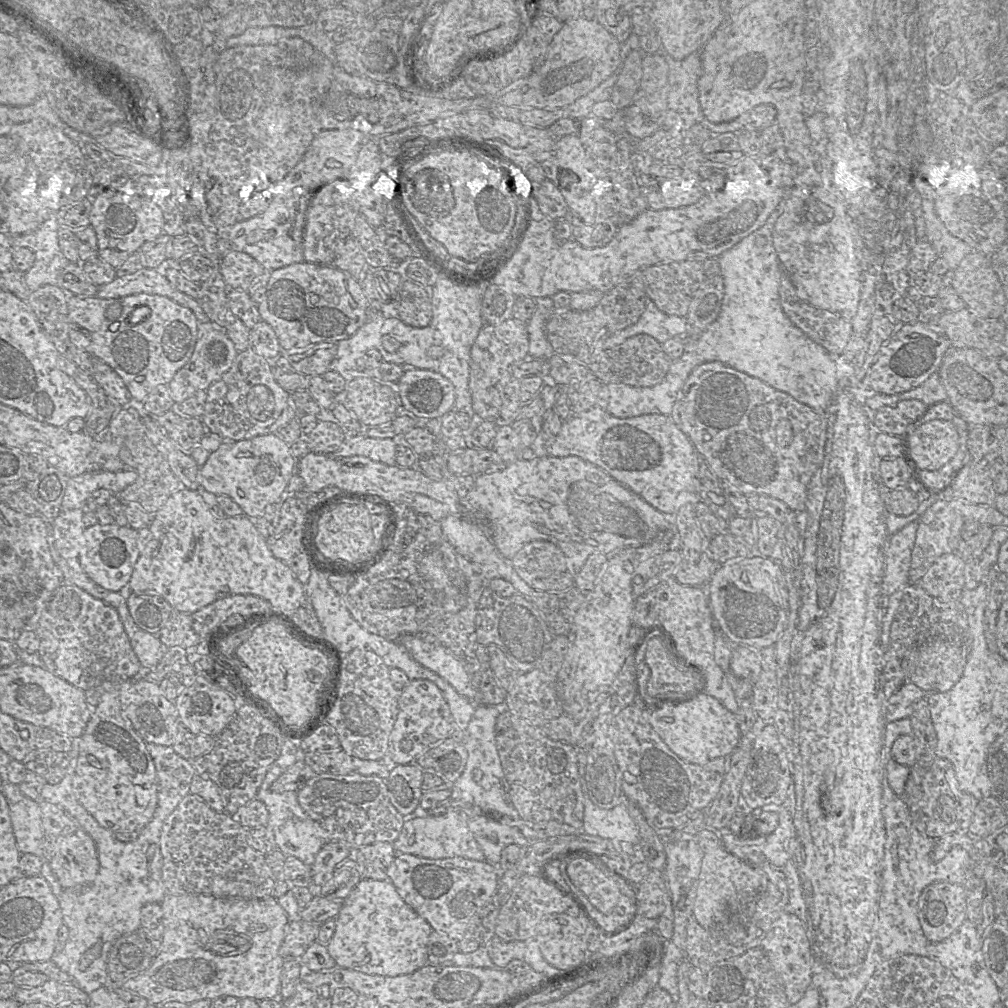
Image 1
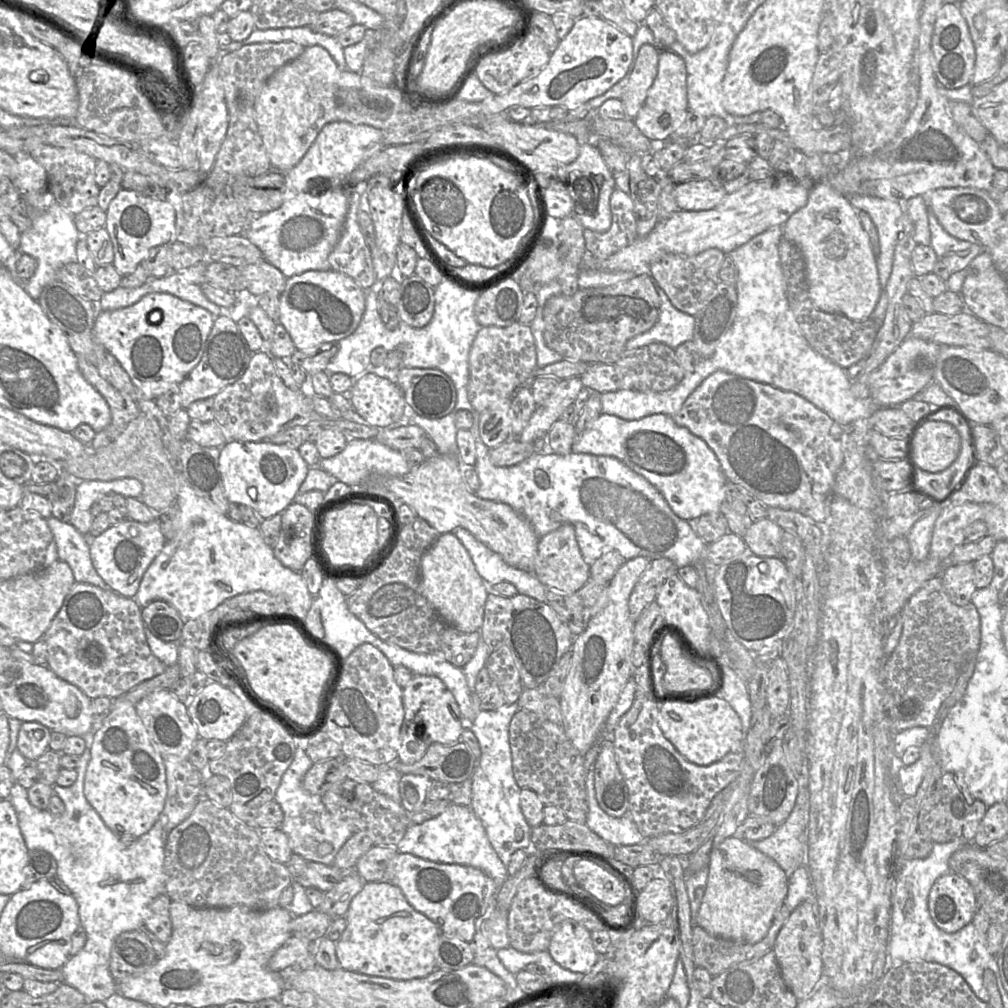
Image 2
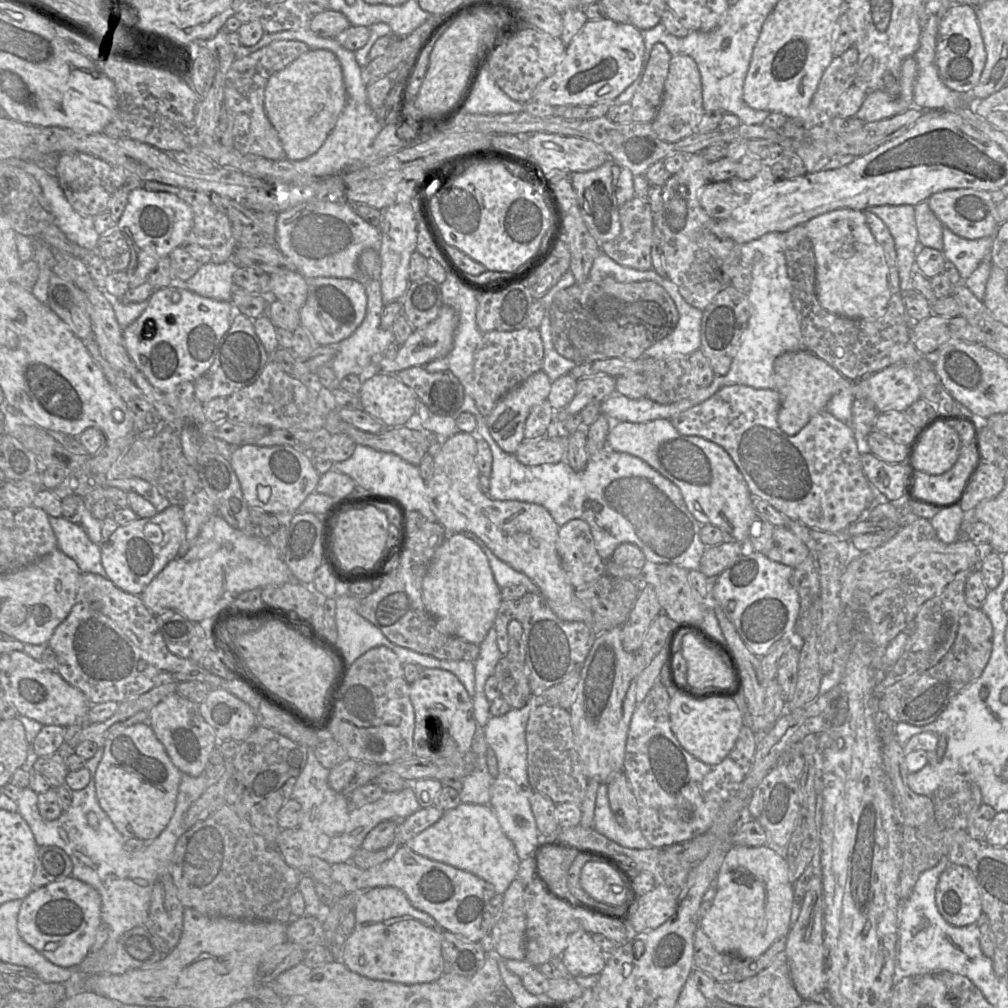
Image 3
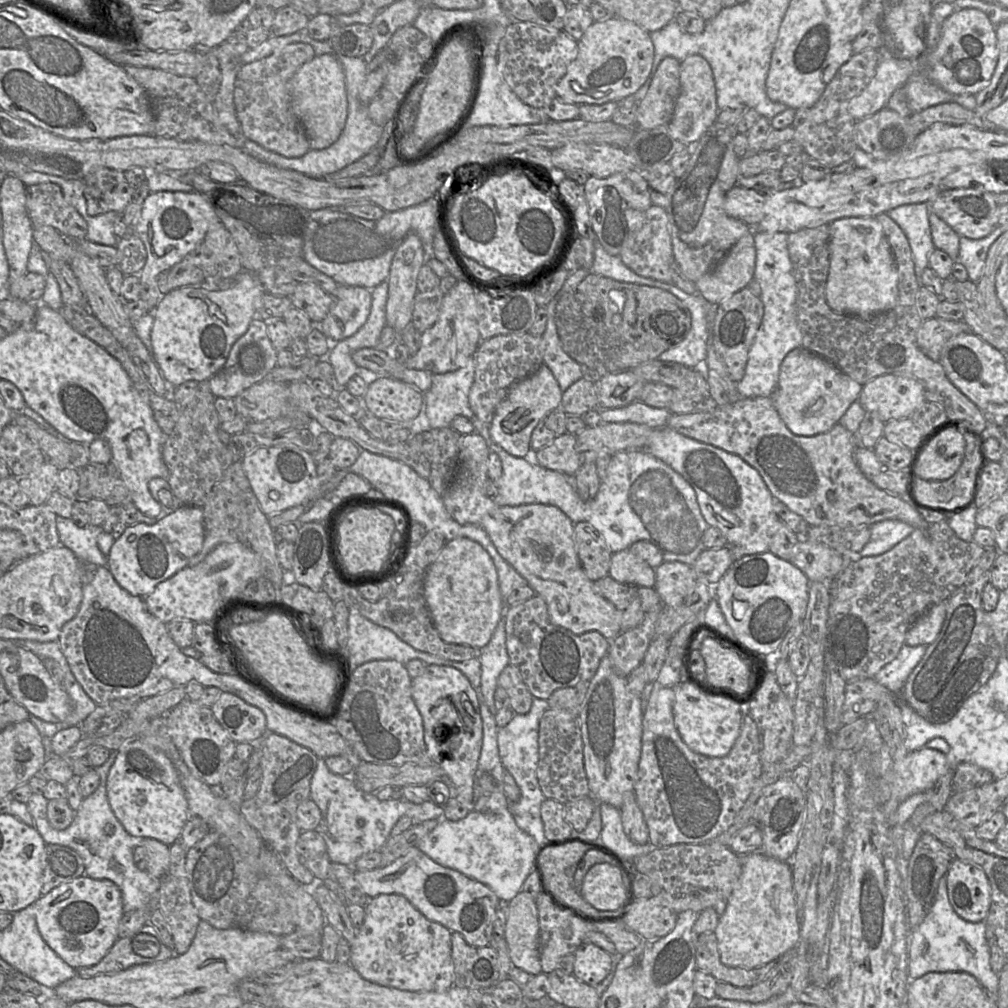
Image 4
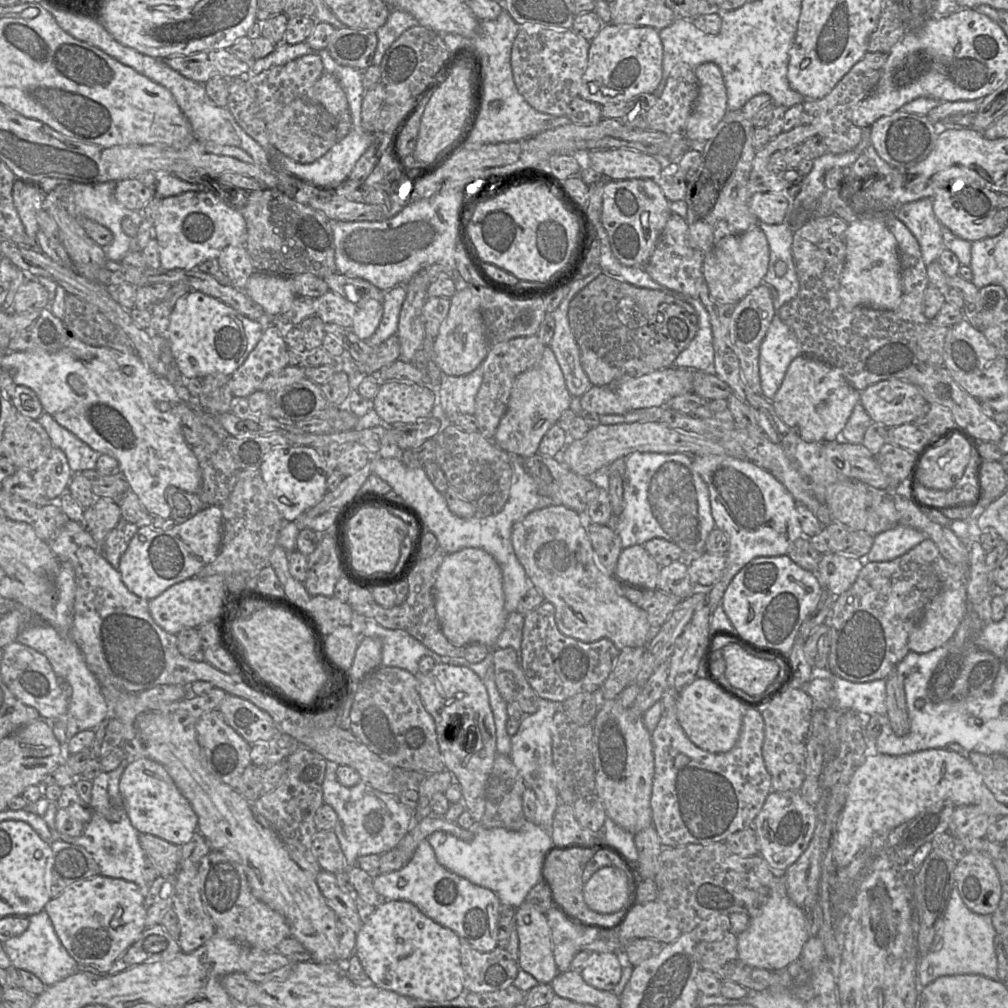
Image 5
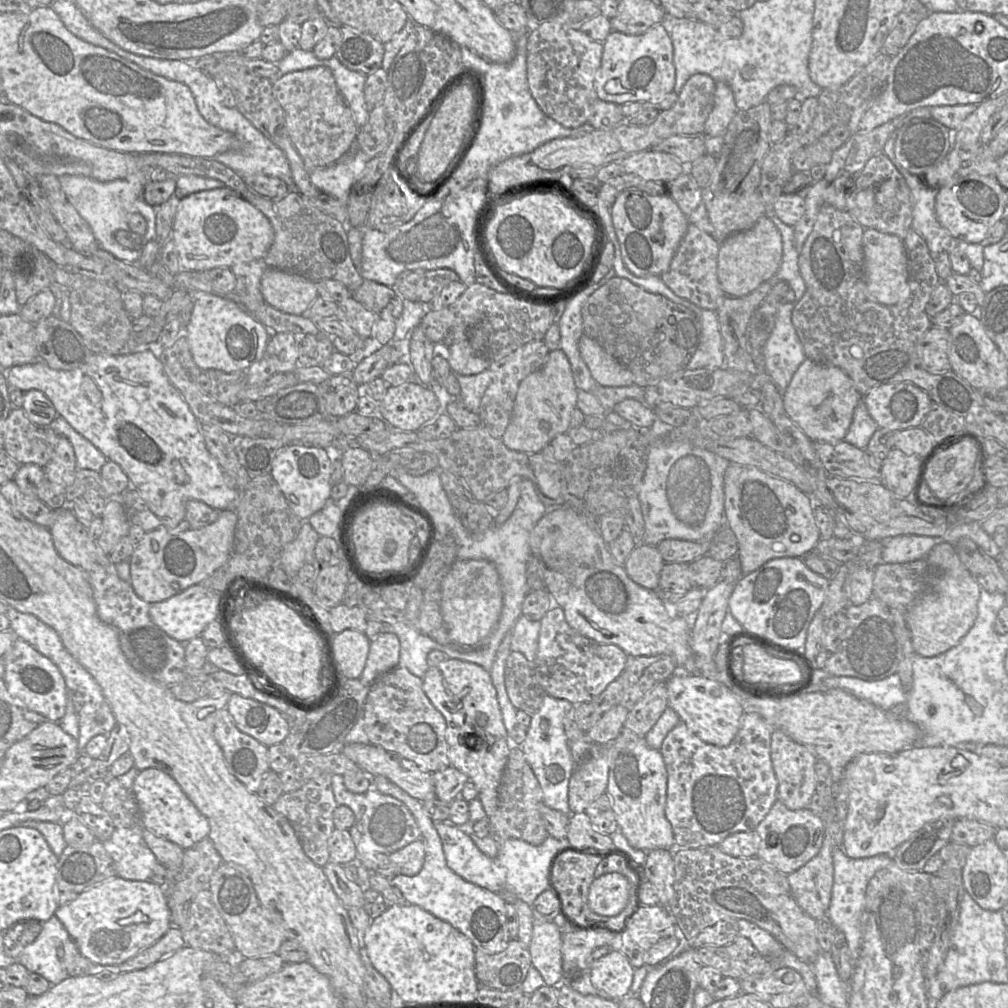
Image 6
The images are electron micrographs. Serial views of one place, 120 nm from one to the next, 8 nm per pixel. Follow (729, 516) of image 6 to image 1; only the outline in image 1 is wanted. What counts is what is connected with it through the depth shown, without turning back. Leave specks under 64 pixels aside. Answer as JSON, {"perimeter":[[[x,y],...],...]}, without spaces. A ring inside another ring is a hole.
{"perimeter":[[[596,405],[585,412],[572,414],[563,421],[554,441],[545,444],[547,455],[577,456],[598,466],[666,516],[674,516],[685,504],[695,505],[700,501],[699,453],[670,416],[647,414],[632,418],[617,418]]]}

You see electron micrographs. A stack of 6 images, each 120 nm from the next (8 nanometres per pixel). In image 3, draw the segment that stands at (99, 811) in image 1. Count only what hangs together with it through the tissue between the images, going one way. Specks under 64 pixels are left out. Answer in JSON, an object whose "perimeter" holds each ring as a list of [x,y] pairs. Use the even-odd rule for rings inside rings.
{"perimeter":[[[134,724],[108,735],[94,777],[96,797],[122,836],[152,841],[166,828],[173,815],[182,775],[151,726]]]}

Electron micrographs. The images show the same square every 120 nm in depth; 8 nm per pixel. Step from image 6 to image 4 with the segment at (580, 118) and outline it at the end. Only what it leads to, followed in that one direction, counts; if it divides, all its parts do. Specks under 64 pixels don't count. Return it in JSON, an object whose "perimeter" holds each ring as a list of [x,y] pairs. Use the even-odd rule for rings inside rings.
{"perimeter":[[[513,21],[499,43],[498,62],[506,83],[517,97],[529,106],[543,108],[556,98],[557,83],[577,54],[577,41],[564,30]]]}

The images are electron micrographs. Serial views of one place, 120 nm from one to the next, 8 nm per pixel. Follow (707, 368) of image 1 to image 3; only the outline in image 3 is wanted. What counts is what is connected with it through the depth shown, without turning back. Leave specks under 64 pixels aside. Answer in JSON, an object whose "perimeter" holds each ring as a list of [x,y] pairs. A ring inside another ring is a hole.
{"perimeter":[[[730,385],[720,388],[714,395],[704,402],[694,405],[672,418],[673,427],[682,435],[699,436],[722,447],[732,458],[740,473],[742,474],[750,493],[768,502],[776,510],[786,515],[790,520],[795,520],[804,525],[825,532],[844,532],[851,524],[854,524],[866,515],[868,510],[880,499],[881,494],[870,484],[866,478],[860,460],[860,454],[855,438],[853,427],[850,423],[844,423],[826,410],[817,413],[811,420],[795,435],[788,435],[782,431],[778,424],[778,411],[781,405],[781,397],[777,390],[756,389],[745,385]]]}

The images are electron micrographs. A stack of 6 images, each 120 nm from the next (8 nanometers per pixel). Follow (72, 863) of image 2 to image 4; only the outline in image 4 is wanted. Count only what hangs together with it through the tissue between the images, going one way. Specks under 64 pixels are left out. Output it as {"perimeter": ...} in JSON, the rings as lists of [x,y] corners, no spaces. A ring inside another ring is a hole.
{"perimeter":[[[111,751],[108,759],[95,771],[100,777],[97,789],[84,798],[80,807],[75,811],[71,825],[64,830],[53,828],[47,819],[48,800],[41,794],[33,793],[27,803],[27,808],[34,819],[34,827],[46,844],[67,846],[75,850],[83,859],[85,875],[94,879],[108,879],[121,890],[124,912],[142,908],[152,899],[159,889],[161,879],[139,869],[133,859],[135,837],[131,836],[115,816],[107,798],[107,776],[113,765],[117,751]]]}

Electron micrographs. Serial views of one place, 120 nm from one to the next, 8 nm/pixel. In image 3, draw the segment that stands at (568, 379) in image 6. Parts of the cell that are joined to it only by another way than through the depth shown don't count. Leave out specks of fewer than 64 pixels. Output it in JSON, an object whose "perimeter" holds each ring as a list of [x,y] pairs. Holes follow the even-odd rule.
{"perimeter":[[[542,370],[535,372],[515,388],[508,391],[495,405],[486,417],[486,424],[491,437],[498,446],[508,454],[515,454],[518,446],[523,442],[526,419],[536,404],[547,400],[551,390],[549,377]]]}

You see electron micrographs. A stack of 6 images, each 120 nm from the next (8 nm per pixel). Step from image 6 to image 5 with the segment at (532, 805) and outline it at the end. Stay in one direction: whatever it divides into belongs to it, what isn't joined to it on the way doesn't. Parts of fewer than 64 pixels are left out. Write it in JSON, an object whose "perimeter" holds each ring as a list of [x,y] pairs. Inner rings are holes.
{"perimeter":[[[497,754],[485,789],[485,811],[481,823],[486,828],[519,831],[526,823],[522,795],[527,785],[509,755]]]}

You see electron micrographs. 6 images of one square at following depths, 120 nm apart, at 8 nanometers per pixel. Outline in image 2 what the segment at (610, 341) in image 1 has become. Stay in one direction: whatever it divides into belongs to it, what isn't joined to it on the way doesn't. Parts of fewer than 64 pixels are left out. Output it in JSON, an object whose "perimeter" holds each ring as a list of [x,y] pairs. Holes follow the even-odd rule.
{"perimeter":[[[654,282],[660,298],[660,313],[656,324],[626,343],[626,349],[636,349],[654,342],[663,343],[674,350],[686,341],[692,341],[695,317],[677,310],[662,288]]]}

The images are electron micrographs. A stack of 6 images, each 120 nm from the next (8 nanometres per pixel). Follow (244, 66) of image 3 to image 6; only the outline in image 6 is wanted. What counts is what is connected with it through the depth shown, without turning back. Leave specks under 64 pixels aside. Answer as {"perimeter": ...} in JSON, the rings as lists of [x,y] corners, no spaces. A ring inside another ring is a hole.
{"perimeter":[[[328,67],[287,73],[274,81],[272,88],[284,110],[287,133],[308,170],[334,164],[350,151],[359,128],[351,110],[339,103],[339,90]]]}

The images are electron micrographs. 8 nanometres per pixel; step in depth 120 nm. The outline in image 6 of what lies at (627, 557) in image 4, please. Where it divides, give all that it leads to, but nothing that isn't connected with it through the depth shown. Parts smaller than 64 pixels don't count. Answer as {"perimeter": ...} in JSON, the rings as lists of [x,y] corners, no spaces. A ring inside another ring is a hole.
{"perimeter":[[[639,544],[623,564],[628,577],[648,590],[659,589],[659,576],[665,562],[656,546]]]}

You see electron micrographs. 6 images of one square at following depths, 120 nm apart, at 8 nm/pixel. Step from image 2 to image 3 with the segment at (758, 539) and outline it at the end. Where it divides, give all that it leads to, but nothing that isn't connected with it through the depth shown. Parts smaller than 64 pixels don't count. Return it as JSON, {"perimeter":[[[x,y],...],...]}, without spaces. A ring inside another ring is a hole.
{"perimeter":[[[775,527],[773,546],[766,556],[772,561],[794,568],[810,557],[810,552],[807,546],[787,527]]]}

